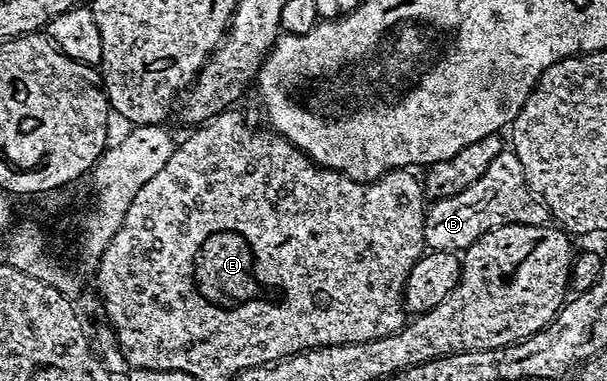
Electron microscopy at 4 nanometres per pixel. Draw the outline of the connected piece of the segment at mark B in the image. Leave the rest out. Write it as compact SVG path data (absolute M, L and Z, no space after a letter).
M504 151L501 155L497 155L497 159L493 159L493 163L489 163L489 171L485 171L485 175L477 179L477 183L465 187L465 191L457 195L434 202L426 210L423 219L423 244L431 251L437 249L466 251L474 241L481 239L481 235L502 225L545 225L548 224L548 221L547 206L529 187L525 179L525 167L521 167L521 159L517 159L514 151Z

